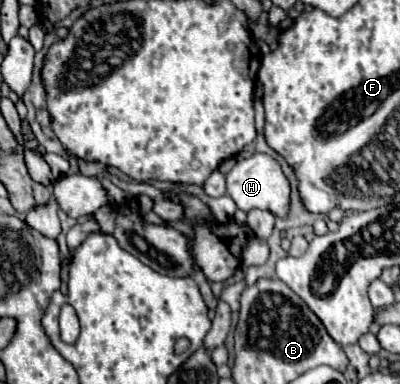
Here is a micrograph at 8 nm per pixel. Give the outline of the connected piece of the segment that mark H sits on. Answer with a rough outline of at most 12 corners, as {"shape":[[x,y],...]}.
{"shape":[[268,154],[238,160],[226,188],[244,212],[286,216],[290,184]]}

